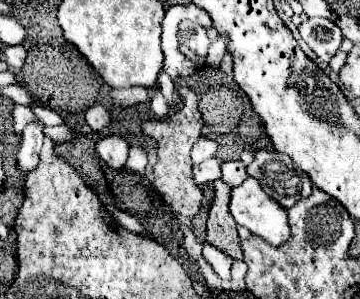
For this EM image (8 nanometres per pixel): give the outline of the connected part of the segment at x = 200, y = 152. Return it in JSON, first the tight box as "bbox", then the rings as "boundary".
{"bbox":[191,137,217,165],"boundary":[[[201,137],[201,139],[195,143],[195,147],[191,149],[191,159],[193,159],[195,165],[199,165],[199,163],[203,163],[205,159],[211,159],[211,157],[215,155],[215,151],[217,151],[217,143],[211,141],[211,139]]]}

